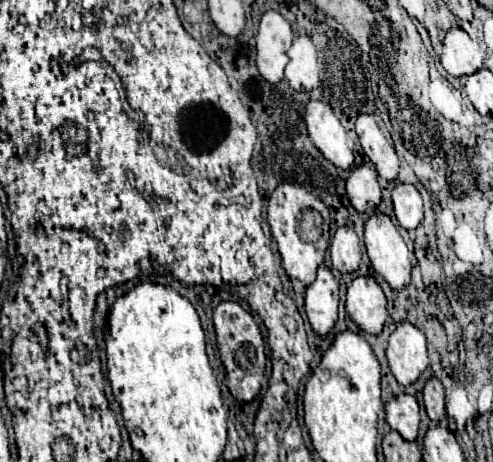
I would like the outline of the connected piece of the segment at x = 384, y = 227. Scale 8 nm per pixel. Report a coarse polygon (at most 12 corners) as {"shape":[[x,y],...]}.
{"shape":[[387,215],[365,223],[373,271],[391,289],[411,283],[411,251]]}

